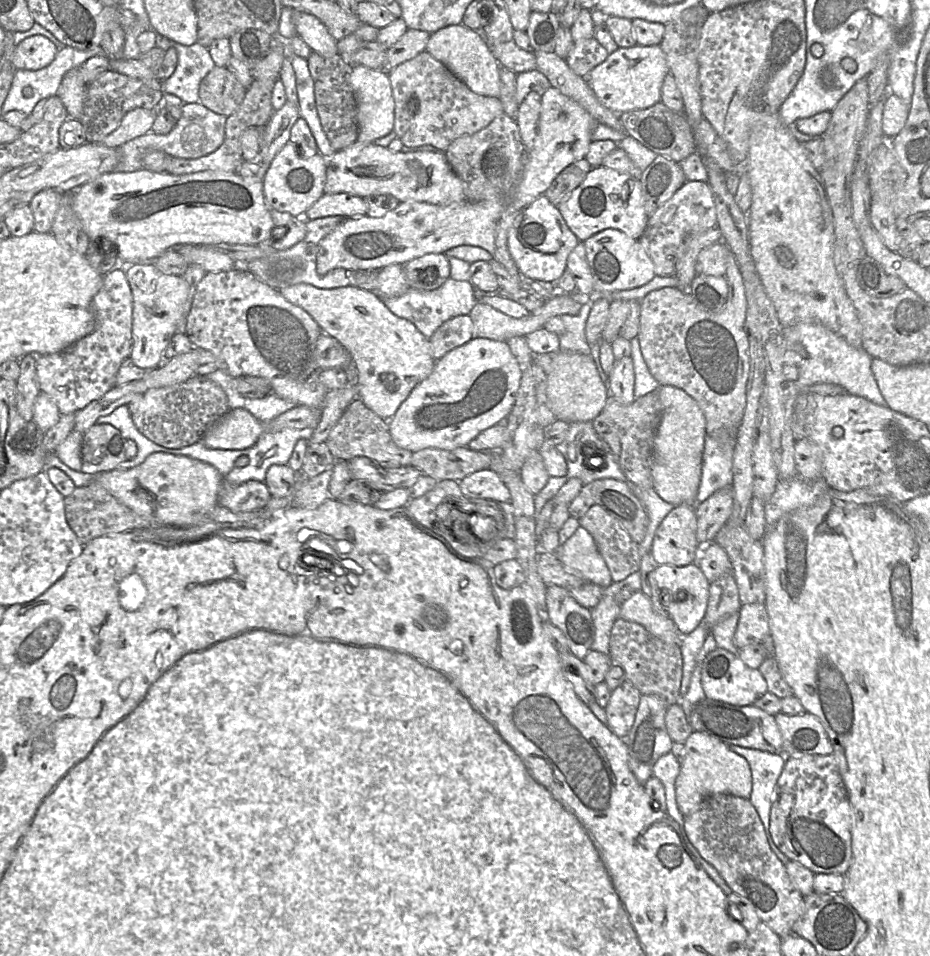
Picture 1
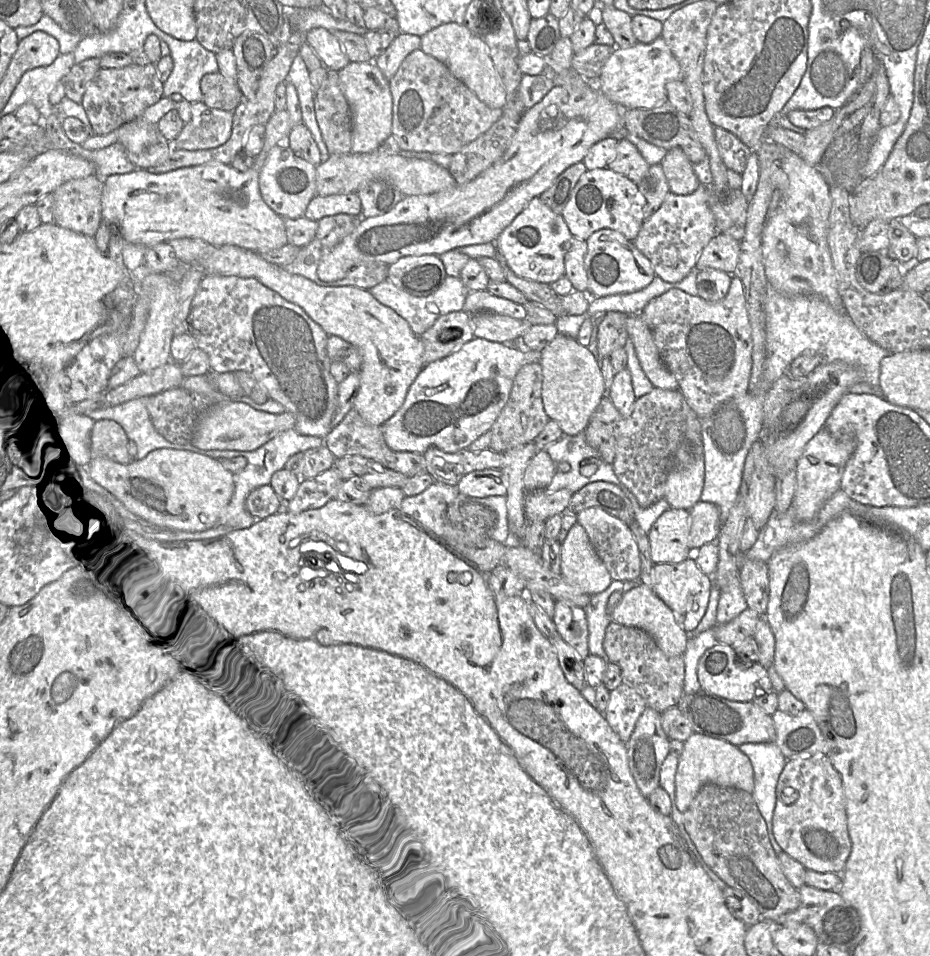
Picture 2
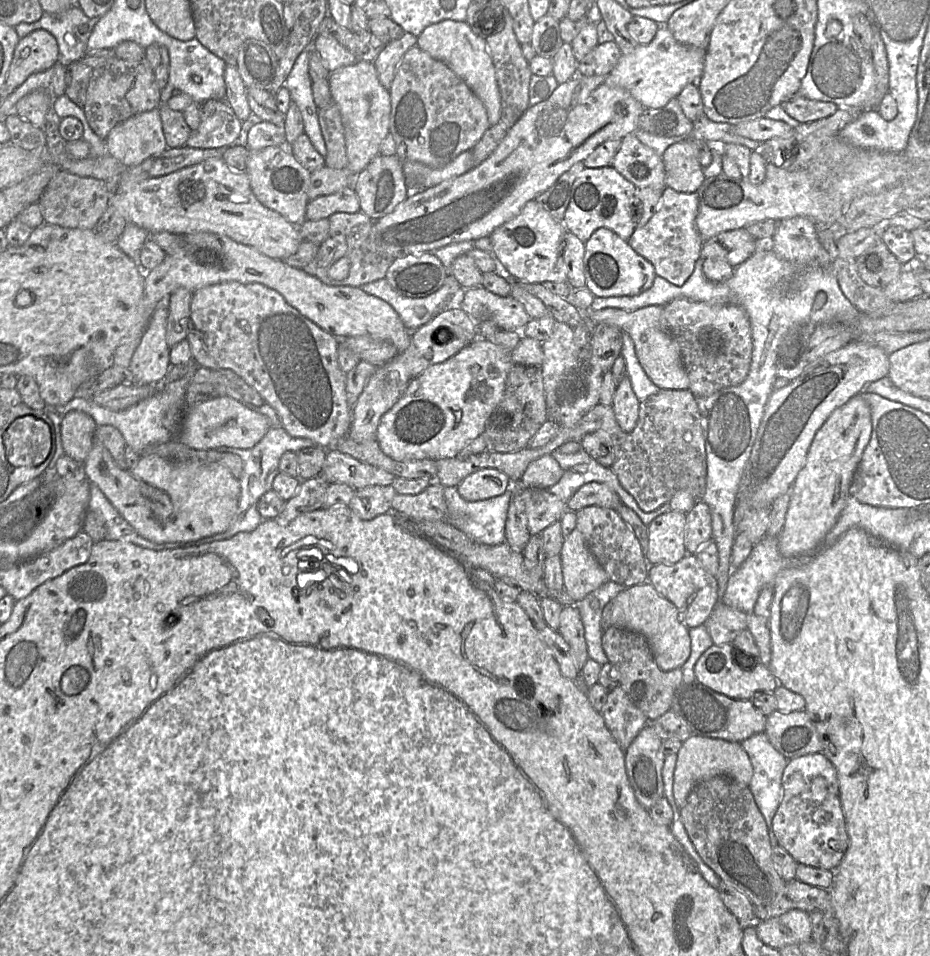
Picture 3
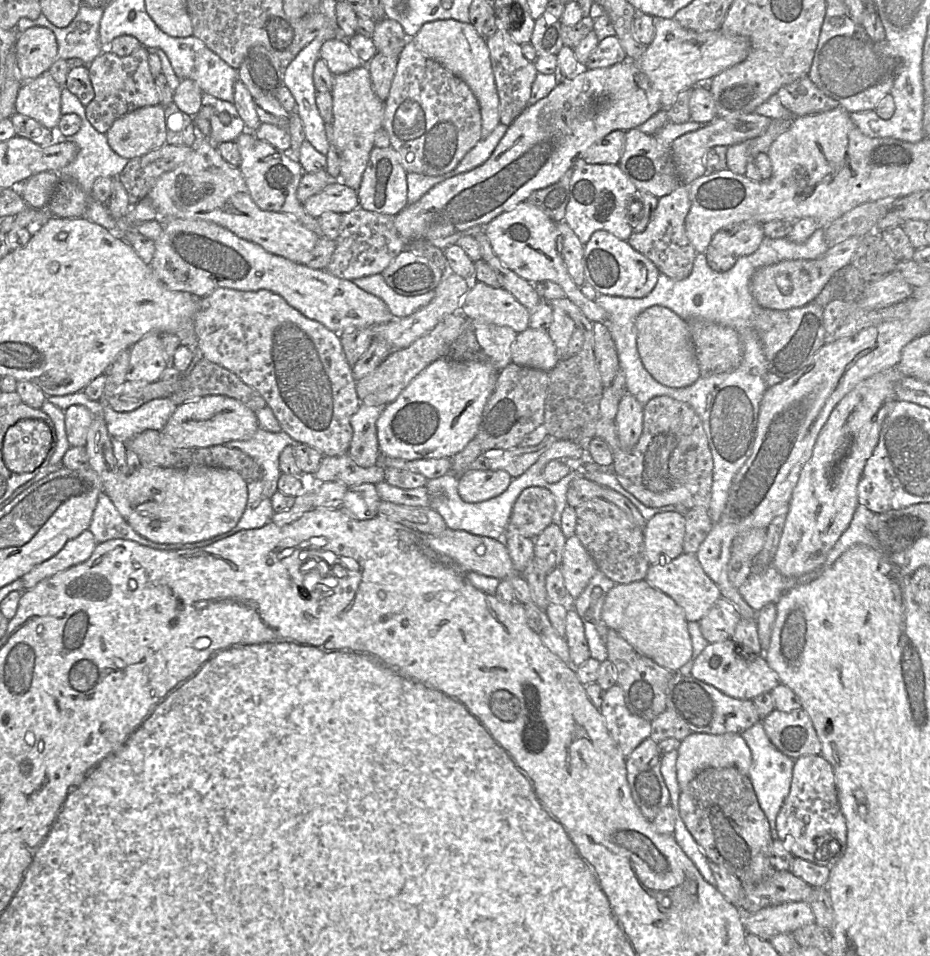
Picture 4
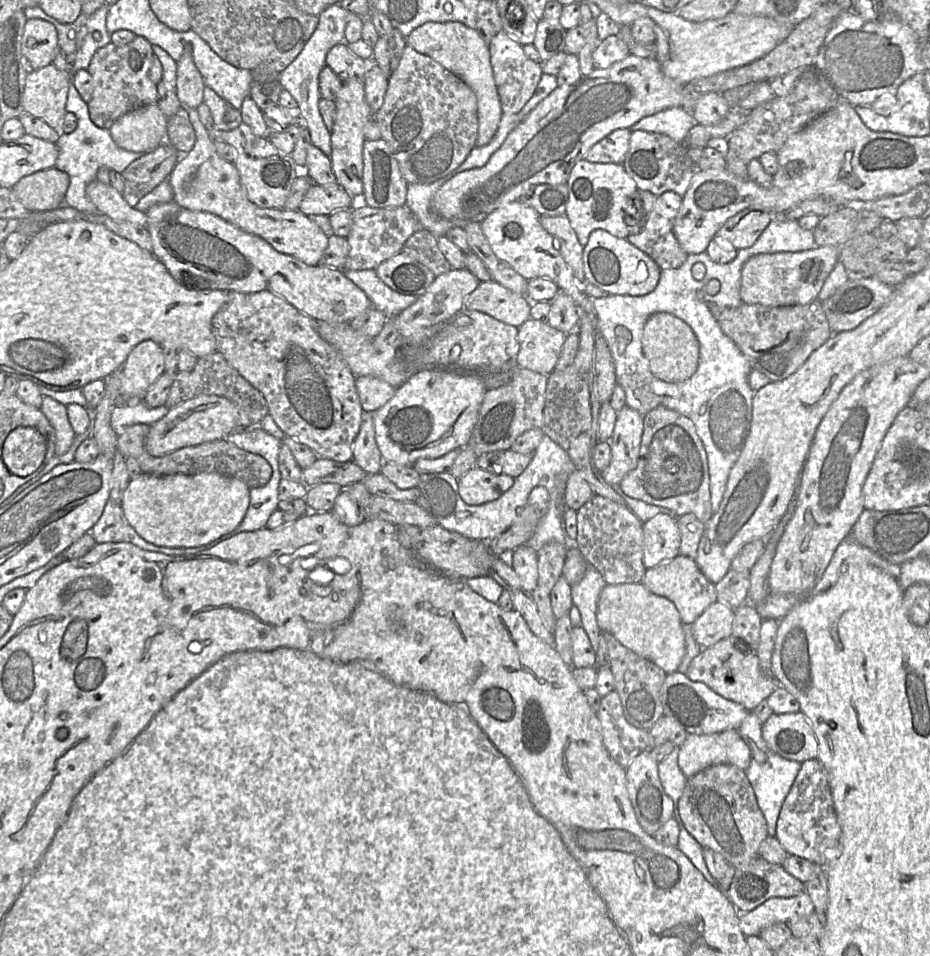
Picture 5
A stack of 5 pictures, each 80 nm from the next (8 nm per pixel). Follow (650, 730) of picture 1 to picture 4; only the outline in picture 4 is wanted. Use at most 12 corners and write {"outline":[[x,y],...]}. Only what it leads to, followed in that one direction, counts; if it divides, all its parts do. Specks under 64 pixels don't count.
{"outline":[[657,743],[625,758],[632,797],[648,821],[670,805]]}

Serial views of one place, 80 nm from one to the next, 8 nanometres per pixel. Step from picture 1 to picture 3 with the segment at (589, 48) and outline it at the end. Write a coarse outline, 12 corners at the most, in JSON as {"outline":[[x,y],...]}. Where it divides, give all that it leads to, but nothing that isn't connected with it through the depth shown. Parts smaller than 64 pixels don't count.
{"outline":[[598,44],[577,65],[577,75],[608,75],[622,52]]}

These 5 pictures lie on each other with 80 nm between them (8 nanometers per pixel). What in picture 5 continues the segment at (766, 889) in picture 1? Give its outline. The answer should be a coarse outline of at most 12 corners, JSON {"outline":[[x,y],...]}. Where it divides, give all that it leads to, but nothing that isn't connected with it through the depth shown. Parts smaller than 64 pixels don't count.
{"outline":[[744,770],[688,778],[678,812],[734,868],[759,857],[766,819]]}

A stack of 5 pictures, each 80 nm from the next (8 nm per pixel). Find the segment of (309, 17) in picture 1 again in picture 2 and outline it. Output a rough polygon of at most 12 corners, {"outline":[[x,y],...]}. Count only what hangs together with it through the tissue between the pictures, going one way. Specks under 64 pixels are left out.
{"outline":[[313,28],[305,40],[327,70],[350,63],[329,30]]}

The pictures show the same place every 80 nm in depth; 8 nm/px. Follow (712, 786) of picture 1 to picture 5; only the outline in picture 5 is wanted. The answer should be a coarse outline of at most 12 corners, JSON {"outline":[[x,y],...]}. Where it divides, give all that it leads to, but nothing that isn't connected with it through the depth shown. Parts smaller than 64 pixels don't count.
{"outline":[[735,729],[688,734],[678,756],[687,778],[711,765],[745,770],[749,746]]}

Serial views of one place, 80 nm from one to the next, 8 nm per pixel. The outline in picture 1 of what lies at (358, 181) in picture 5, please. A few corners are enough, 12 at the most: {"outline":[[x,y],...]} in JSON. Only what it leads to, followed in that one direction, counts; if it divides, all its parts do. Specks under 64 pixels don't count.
{"outline":[[355,64],[357,141],[373,143],[394,129],[388,73]]}

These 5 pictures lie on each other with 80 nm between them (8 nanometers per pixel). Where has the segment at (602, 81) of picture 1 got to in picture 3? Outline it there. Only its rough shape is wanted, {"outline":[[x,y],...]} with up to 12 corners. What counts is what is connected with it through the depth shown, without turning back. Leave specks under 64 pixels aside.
{"outline":[[665,25],[609,73],[645,109],[697,83],[706,50]]}

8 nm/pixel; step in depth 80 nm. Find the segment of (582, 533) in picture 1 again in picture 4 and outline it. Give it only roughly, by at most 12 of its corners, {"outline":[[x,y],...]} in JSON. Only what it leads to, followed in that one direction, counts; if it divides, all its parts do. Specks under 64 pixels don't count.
{"outline":[[575,535],[560,565],[571,600],[599,571]]}

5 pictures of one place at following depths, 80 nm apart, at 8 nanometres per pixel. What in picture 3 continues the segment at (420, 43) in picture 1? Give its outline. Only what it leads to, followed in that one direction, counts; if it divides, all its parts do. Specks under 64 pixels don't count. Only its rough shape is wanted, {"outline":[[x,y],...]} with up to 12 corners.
{"outline":[[405,32],[374,61],[381,85],[390,91],[397,67],[417,37]]}

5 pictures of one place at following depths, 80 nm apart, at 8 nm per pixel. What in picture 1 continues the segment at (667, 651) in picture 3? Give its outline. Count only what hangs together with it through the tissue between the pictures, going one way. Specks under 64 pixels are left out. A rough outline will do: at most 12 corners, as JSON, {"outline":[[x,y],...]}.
{"outline":[[642,591],[622,603],[619,618],[636,622],[662,641],[682,636],[670,616]]}

